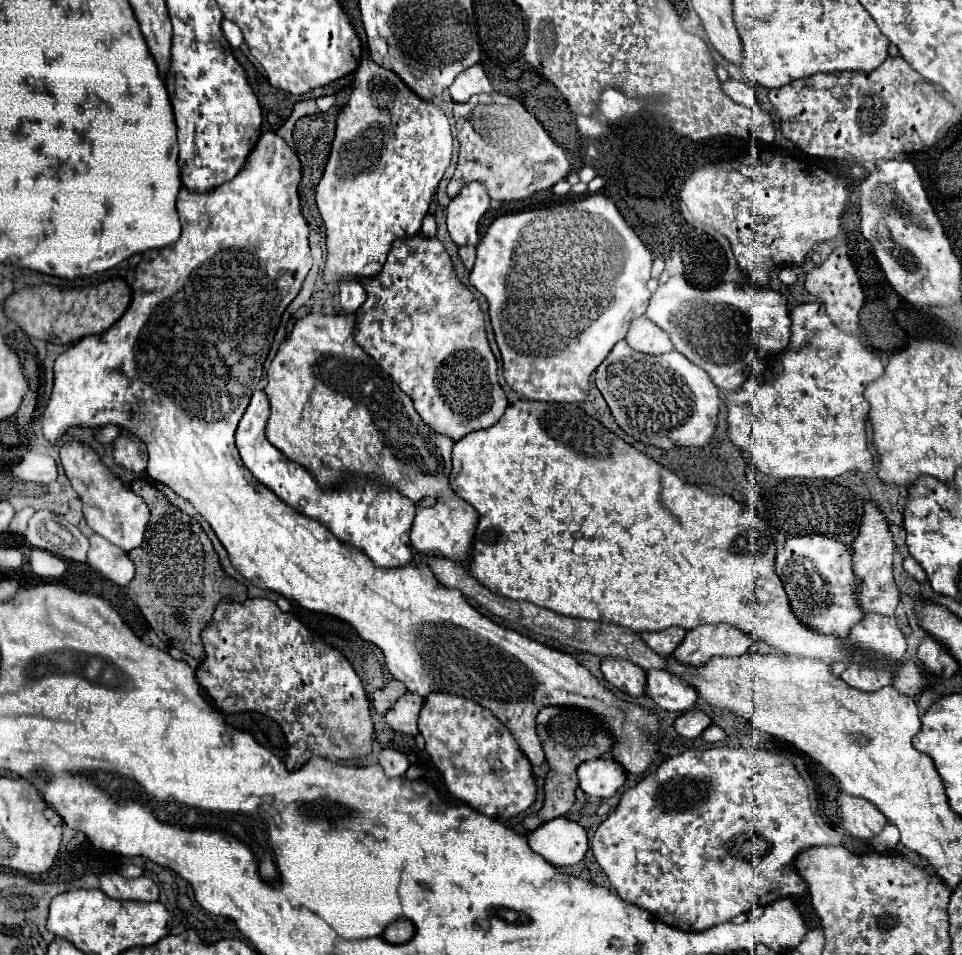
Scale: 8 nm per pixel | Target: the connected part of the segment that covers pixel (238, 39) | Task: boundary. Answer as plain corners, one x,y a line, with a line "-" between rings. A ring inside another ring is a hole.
222,20
222,32
224,32
226,40
232,44
232,48
240,48
240,44
244,42
240,28
238,28
238,26
234,26
234,24
232,24
232,22
228,22
228,20

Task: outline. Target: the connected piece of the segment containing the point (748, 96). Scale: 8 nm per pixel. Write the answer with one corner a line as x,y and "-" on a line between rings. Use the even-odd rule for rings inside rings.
728,80
728,82
722,84
722,90
724,90
724,94
728,94
728,96
730,96
734,102
738,102
738,104
744,104
744,106
748,106
748,108
760,108
756,92
754,92
748,84
744,84
744,82

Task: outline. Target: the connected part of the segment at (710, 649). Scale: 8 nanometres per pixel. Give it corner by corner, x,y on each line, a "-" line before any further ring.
698,626
686,632
686,638
672,652
672,658
684,666
698,668
716,656
742,656
750,644
748,634
734,626

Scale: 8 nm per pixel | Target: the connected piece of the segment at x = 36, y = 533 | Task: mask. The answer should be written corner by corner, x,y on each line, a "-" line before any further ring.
38,510
32,516
24,536
34,548
74,562
86,562
86,552
90,548
88,538
78,526
70,524
64,516
56,512

